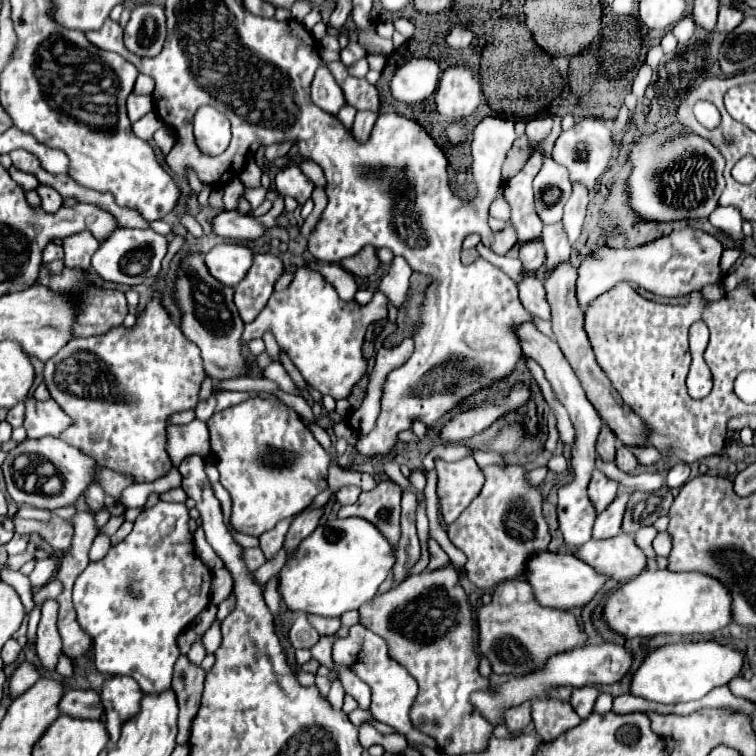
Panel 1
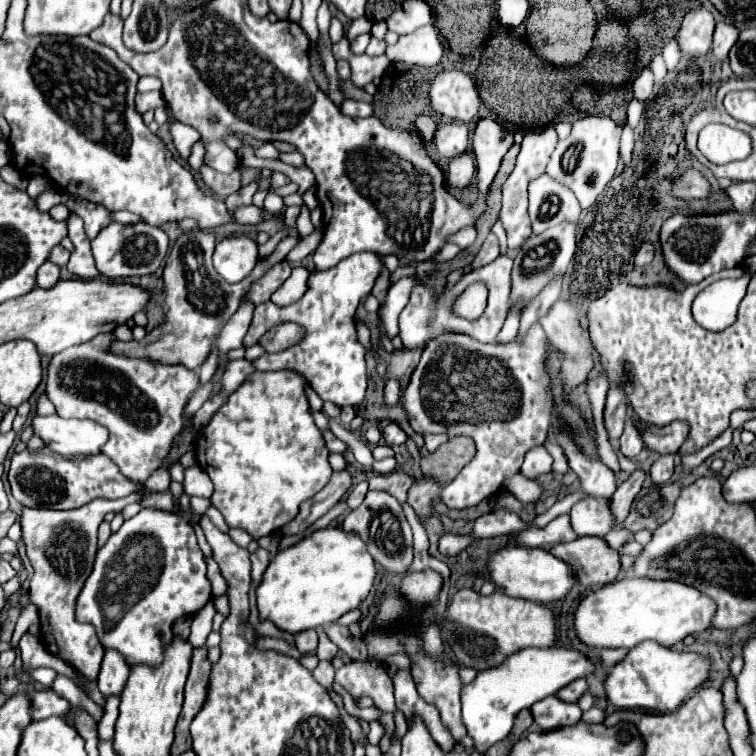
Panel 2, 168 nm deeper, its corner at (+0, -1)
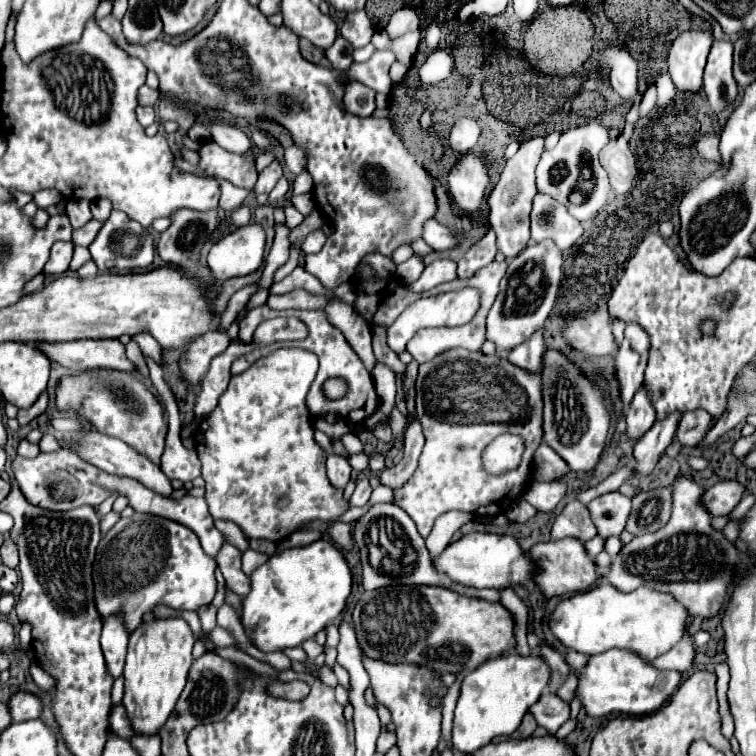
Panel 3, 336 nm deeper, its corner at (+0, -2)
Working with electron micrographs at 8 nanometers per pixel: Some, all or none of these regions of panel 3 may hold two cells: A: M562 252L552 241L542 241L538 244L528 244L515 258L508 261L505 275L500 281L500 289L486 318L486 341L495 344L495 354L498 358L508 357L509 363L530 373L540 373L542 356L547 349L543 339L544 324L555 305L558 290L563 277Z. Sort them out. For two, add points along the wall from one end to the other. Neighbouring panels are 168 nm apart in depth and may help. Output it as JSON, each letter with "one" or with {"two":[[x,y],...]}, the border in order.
{"A":{"two":[[543,329],[539,328],[535,331],[523,343],[517,345],[508,356]]}}

